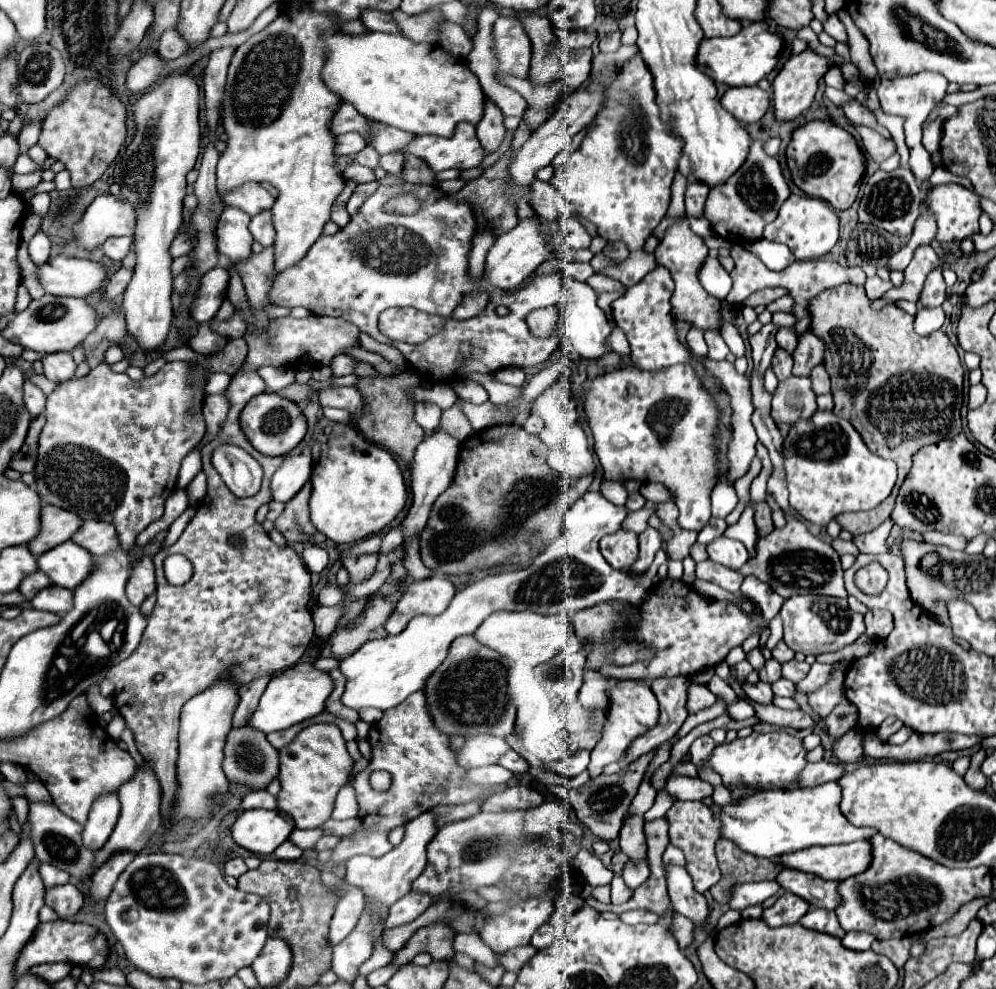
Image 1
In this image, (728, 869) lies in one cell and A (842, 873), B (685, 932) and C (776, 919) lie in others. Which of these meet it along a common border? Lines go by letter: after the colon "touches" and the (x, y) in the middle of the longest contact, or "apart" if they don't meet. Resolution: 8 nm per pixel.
A: touches (778, 863)
B: apart
C: apart

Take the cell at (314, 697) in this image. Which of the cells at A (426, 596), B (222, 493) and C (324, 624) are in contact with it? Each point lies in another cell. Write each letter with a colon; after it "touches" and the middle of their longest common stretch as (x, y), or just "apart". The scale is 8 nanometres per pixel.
A: apart
B: touches (284, 670)
C: apart

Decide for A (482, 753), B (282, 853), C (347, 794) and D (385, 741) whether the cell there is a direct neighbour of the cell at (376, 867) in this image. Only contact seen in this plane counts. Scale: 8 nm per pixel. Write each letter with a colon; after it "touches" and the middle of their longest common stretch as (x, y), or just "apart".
A: apart
B: apart
C: apart
D: touches (368, 855)

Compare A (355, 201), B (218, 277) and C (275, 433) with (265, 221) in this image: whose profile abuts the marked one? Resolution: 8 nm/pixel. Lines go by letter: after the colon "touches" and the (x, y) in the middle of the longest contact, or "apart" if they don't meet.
A: apart
B: apart
C: apart

